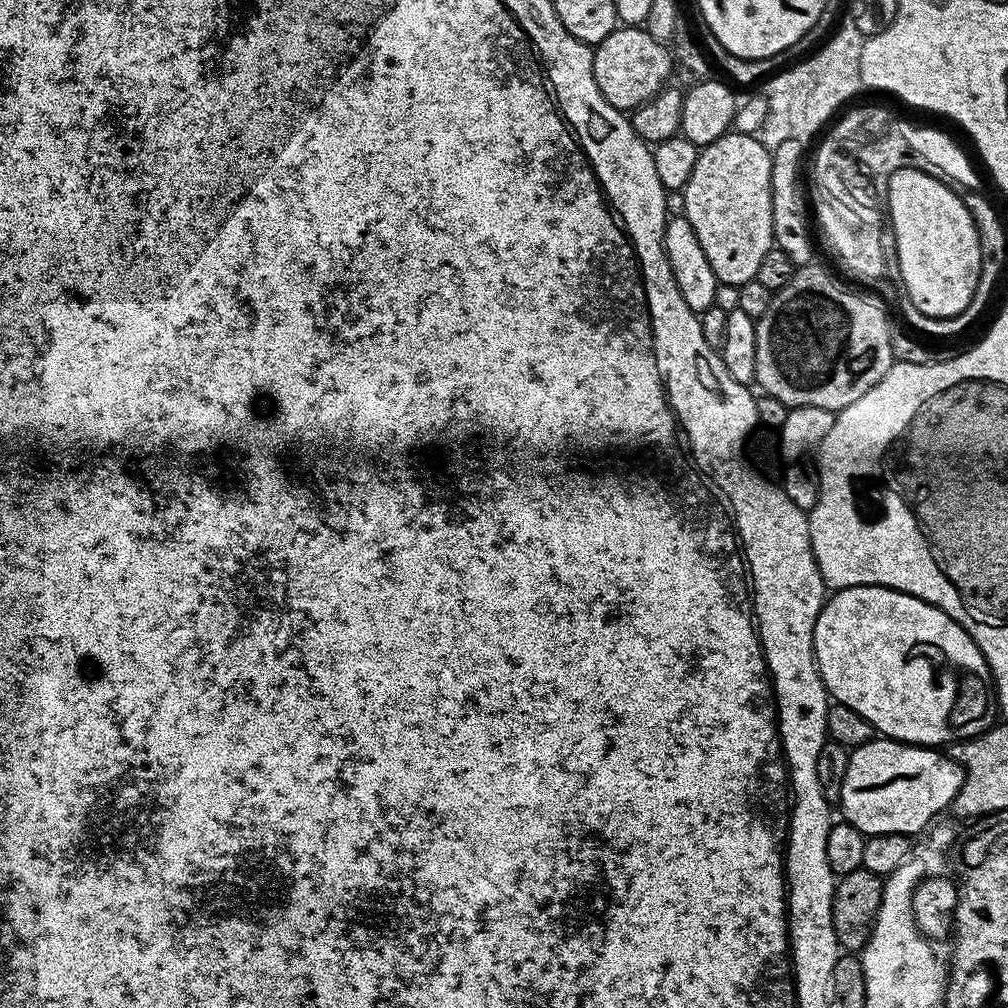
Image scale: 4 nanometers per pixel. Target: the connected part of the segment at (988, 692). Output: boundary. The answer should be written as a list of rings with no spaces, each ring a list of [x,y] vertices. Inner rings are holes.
[[[854,586],[853,588],[841,588],[833,591],[825,599],[824,607],[820,609],[818,618],[814,622],[812,631],[812,641],[814,642],[814,654],[816,655],[816,665],[820,671],[820,677],[828,690],[829,697],[837,704],[850,706],[866,722],[870,722],[873,729],[881,737],[889,740],[898,740],[901,744],[918,744],[921,746],[945,746],[961,740],[969,740],[972,736],[982,734],[994,723],[994,692],[990,687],[990,673],[988,663],[982,654],[982,650],[970,638],[970,634],[958,622],[954,622],[941,608],[936,608],[933,604],[928,604],[925,600],[914,598],[905,592],[899,592],[893,588],[878,588],[869,586]]]

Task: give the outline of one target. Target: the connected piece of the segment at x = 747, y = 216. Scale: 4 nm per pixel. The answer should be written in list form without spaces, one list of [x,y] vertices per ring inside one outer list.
[[[733,130],[725,132],[714,142],[710,142],[700,149],[698,162],[694,162],[694,174],[690,174],[690,182],[686,182],[686,186],[682,191],[686,198],[686,210],[683,216],[690,222],[690,226],[694,226],[694,234],[698,234],[698,243],[702,245],[702,251],[706,254],[706,258],[710,262],[710,270],[714,270],[717,281],[722,284],[739,286],[755,280],[758,274],[758,266],[764,255],[766,255],[766,250],[774,247],[772,238],[772,152],[764,144],[764,141],[755,135],[738,133]]]

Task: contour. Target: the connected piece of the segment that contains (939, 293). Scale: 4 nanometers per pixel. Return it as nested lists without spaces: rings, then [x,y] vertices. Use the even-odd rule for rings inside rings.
[[[913,166],[898,169],[889,178],[886,195],[886,216],[897,239],[898,264],[901,267],[899,283],[904,283],[903,291],[922,314],[938,318],[957,316],[966,310],[966,306],[970,306],[970,298],[974,298],[974,290],[980,281],[982,266],[980,233],[976,231],[976,222],[968,205],[951,191],[956,193],[949,185],[938,182],[931,172]]]

